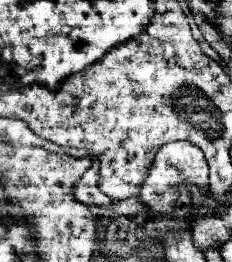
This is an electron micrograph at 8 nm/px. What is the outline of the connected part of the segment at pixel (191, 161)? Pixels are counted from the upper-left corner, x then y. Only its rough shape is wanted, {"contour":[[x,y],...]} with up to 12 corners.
{"contour":[[190,142],[158,148],[140,200],[170,212],[180,184],[208,190],[204,152]]}

